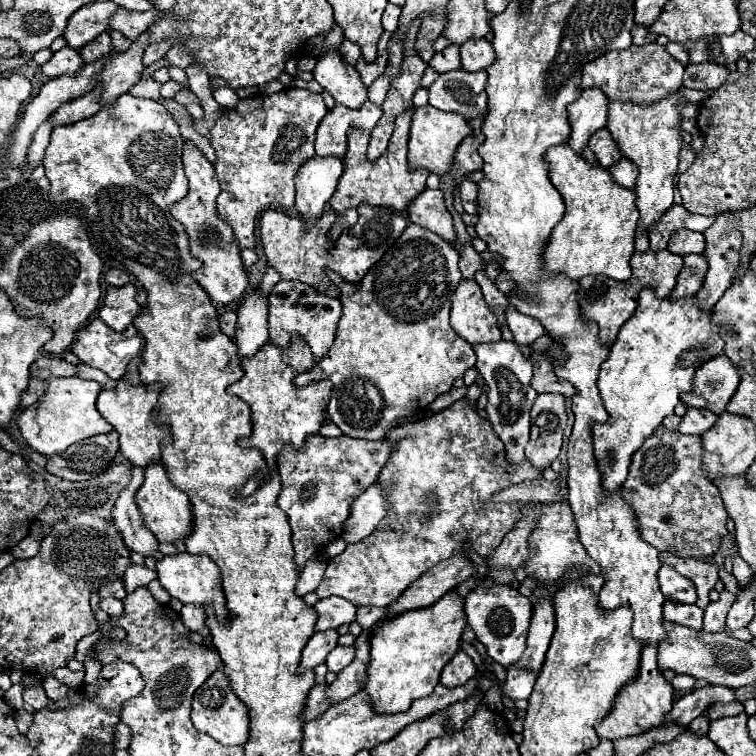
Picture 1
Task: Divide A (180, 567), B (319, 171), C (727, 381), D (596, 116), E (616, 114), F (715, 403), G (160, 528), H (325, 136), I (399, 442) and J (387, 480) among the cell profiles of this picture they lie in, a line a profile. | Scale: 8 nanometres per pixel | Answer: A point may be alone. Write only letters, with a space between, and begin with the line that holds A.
A
B
C F
D
E
G
H
I J

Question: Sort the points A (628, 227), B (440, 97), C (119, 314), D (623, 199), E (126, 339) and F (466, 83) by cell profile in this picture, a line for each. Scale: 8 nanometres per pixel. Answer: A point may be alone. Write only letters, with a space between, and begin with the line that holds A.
A D
B F
C
E

